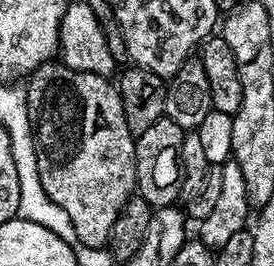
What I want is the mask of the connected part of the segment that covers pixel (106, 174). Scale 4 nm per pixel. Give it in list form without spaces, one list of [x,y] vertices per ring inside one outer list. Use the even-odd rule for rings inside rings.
[[[48,63],[37,67],[35,72],[30,74],[27,83],[28,85],[25,85],[25,92],[29,115],[31,116],[31,129],[35,132],[37,171],[41,171],[41,187],[45,187],[45,195],[49,195],[49,199],[53,199],[53,203],[57,203],[57,207],[62,207],[69,214],[69,219],[73,219],[73,227],[77,231],[77,239],[81,243],[85,243],[94,249],[106,246],[111,240],[111,232],[113,231],[113,225],[117,223],[117,215],[121,215],[125,203],[133,196],[137,189],[135,183],[136,138],[131,136],[129,126],[125,121],[125,111],[123,110],[122,99],[119,97],[118,88],[108,78],[98,77],[92,73],[82,73],[62,63]]]

